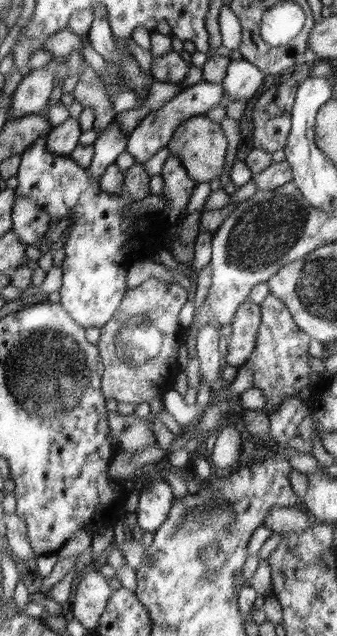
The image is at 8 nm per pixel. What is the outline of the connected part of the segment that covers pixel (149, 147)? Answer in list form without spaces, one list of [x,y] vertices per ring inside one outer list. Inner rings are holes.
[[[199,81],[193,86],[185,88],[179,95],[168,101],[161,109],[151,111],[128,135],[126,150],[133,156],[137,164],[144,169],[143,161],[155,156],[161,148],[167,146],[172,139],[172,134],[177,130],[179,122],[183,123],[191,117],[205,115],[213,107],[219,106],[223,100],[225,88],[223,84],[215,84],[207,81]]]

